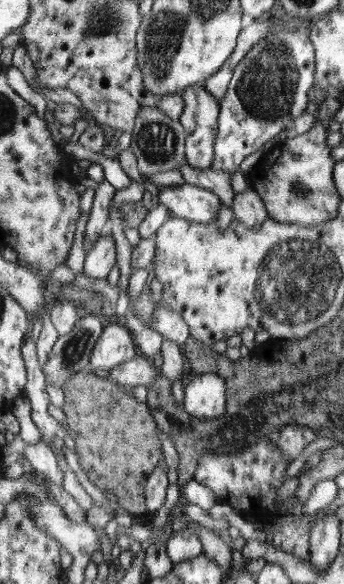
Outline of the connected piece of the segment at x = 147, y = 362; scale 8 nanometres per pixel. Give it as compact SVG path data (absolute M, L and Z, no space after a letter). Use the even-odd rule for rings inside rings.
M142 354L132 357L131 360L117 365L111 370L110 379L117 381L117 385L126 386L151 386L160 373L155 368L153 361Z

